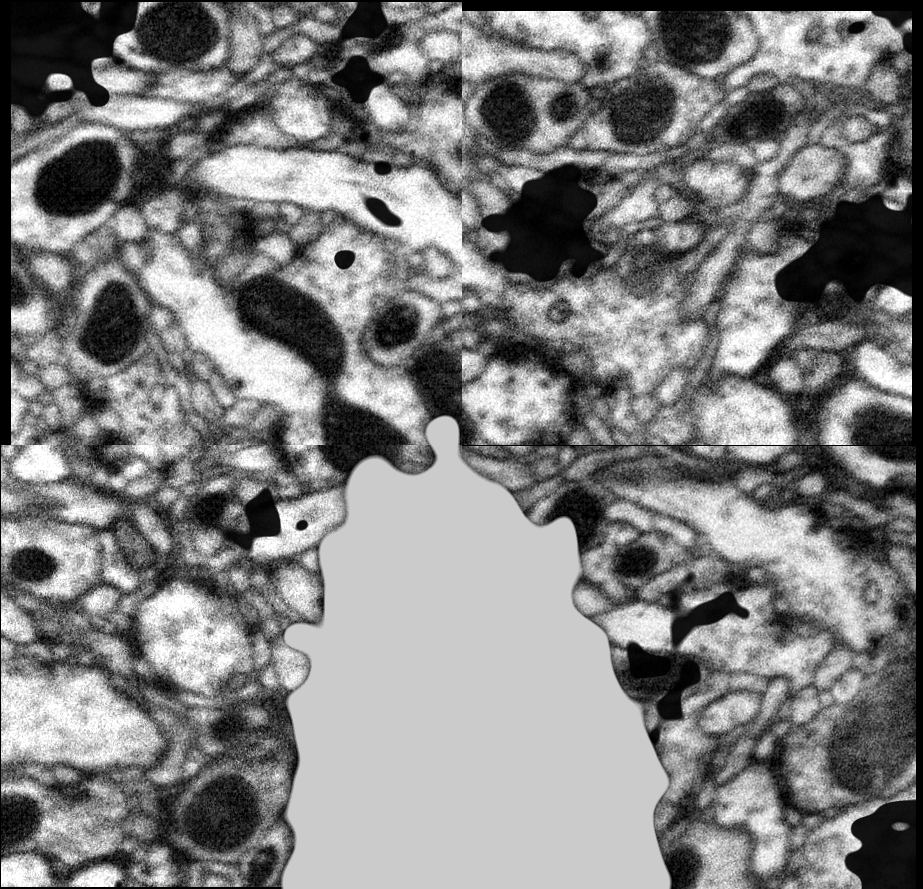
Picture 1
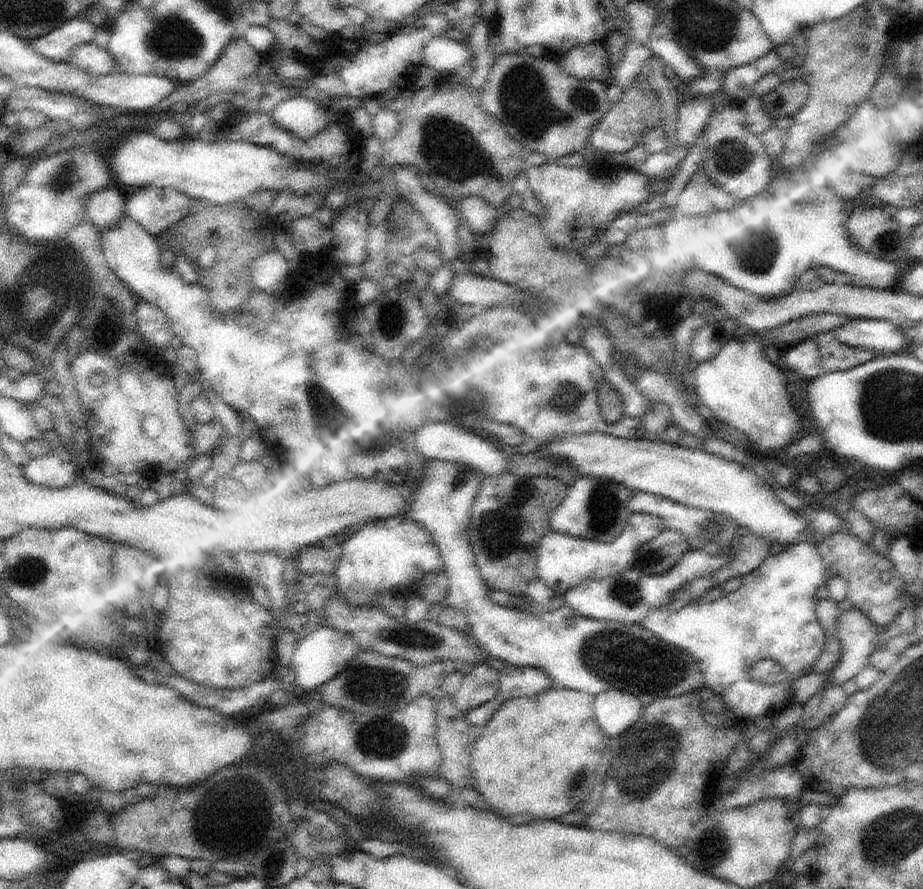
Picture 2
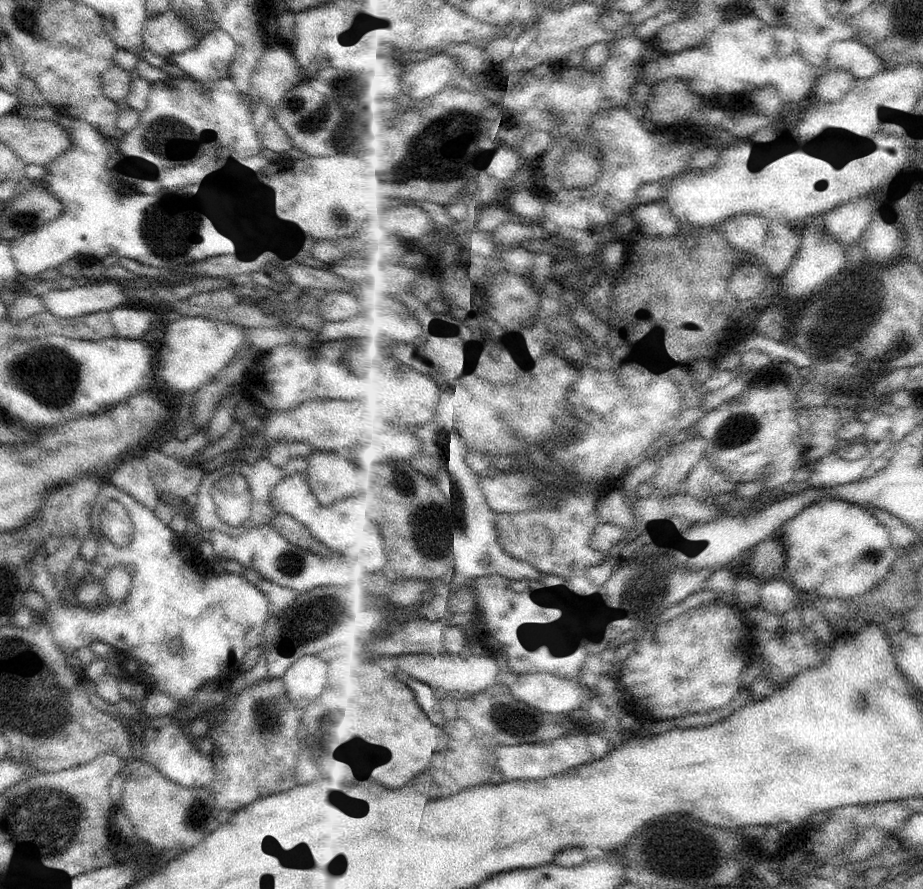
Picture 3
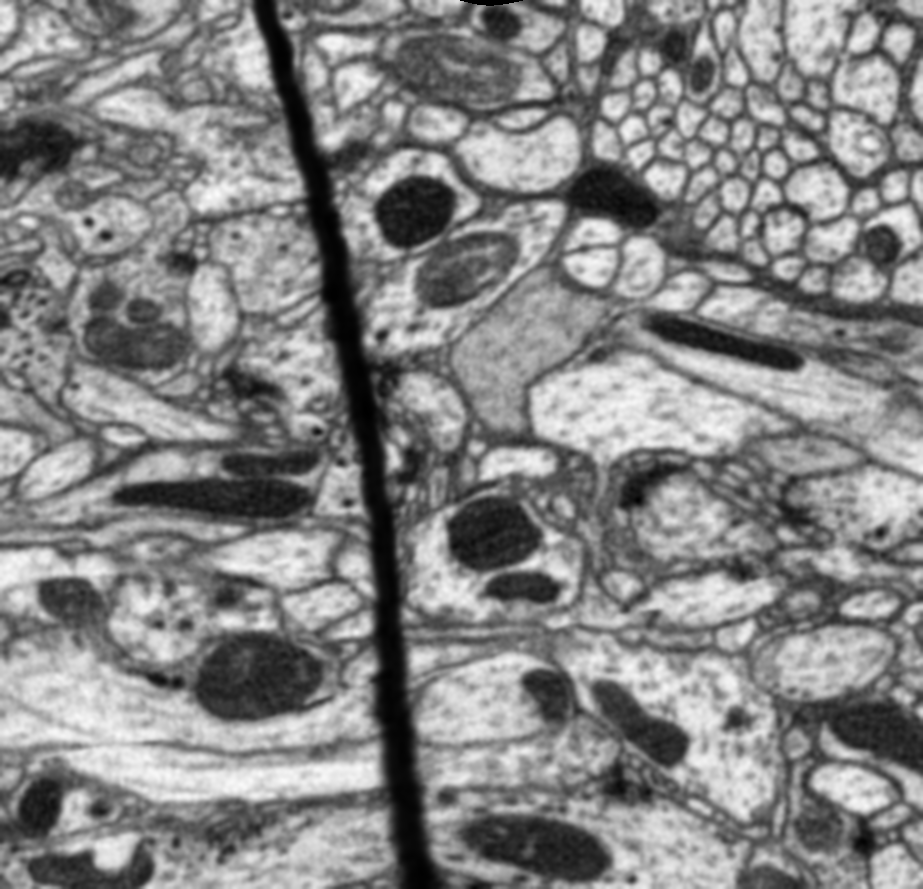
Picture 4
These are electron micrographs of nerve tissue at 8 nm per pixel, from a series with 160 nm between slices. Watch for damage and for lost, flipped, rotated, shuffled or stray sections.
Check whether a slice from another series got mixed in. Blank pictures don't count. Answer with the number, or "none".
4

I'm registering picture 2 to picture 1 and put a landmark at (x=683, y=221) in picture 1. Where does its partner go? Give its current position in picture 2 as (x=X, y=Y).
(x=687, y=218)

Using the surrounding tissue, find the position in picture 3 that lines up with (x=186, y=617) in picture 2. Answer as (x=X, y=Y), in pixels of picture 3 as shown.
(x=726, y=637)

